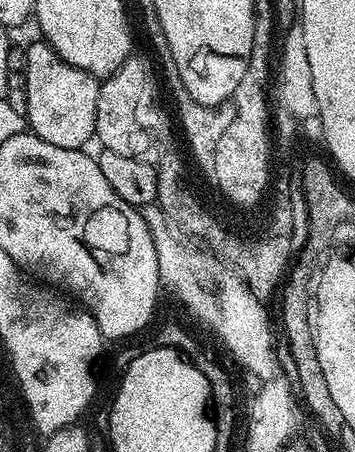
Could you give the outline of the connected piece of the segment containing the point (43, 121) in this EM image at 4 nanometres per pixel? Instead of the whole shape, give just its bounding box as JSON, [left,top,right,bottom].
[23,43,100,149]

